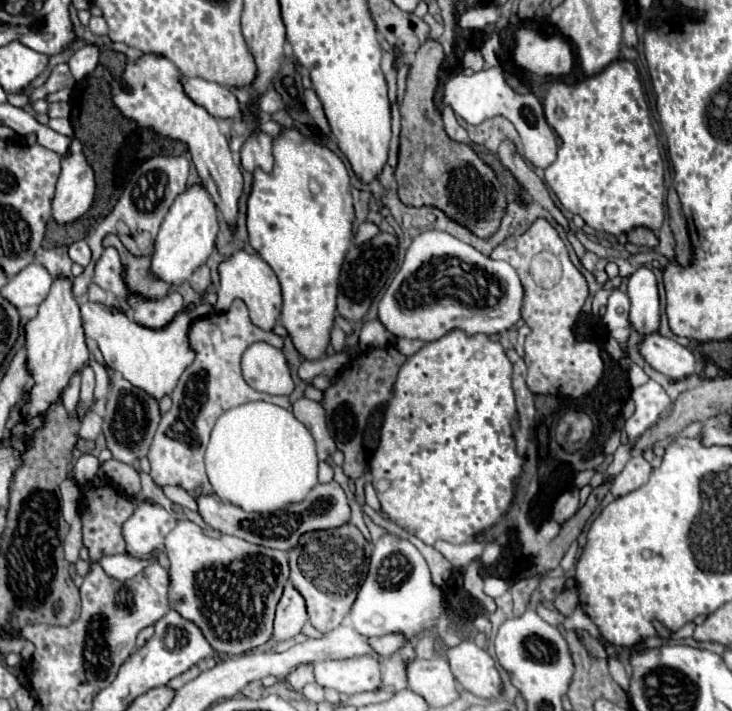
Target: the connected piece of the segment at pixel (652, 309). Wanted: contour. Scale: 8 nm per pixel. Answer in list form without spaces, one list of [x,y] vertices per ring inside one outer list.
[[[638,267],[628,277],[628,297],[630,297],[630,323],[640,335],[658,331],[660,325],[660,301],[656,275],[648,267]]]

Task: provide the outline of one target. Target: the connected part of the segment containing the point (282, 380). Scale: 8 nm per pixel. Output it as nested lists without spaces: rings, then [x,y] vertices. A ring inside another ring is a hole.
[[[252,343],[246,349],[242,355],[242,375],[252,389],[262,393],[290,395],[294,391],[284,353],[268,343]]]

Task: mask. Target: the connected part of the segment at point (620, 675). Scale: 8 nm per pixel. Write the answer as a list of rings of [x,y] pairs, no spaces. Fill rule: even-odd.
[[[610,657],[610,659],[608,659],[608,667],[610,667],[610,675],[614,677],[614,681],[616,681],[622,689],[628,691],[628,675],[626,675],[624,663],[618,661],[618,659],[614,659],[614,657]]]

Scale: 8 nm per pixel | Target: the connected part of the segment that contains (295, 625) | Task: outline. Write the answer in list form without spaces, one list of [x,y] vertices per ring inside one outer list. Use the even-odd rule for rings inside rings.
[[[288,583],[284,587],[284,595],[282,595],[282,599],[280,599],[280,603],[276,607],[276,621],[274,621],[274,637],[272,637],[272,641],[268,641],[268,645],[262,645],[260,649],[252,649],[248,653],[270,651],[276,641],[286,641],[286,639],[296,637],[302,631],[306,621],[308,621],[306,601],[300,595],[300,591],[292,583]]]

